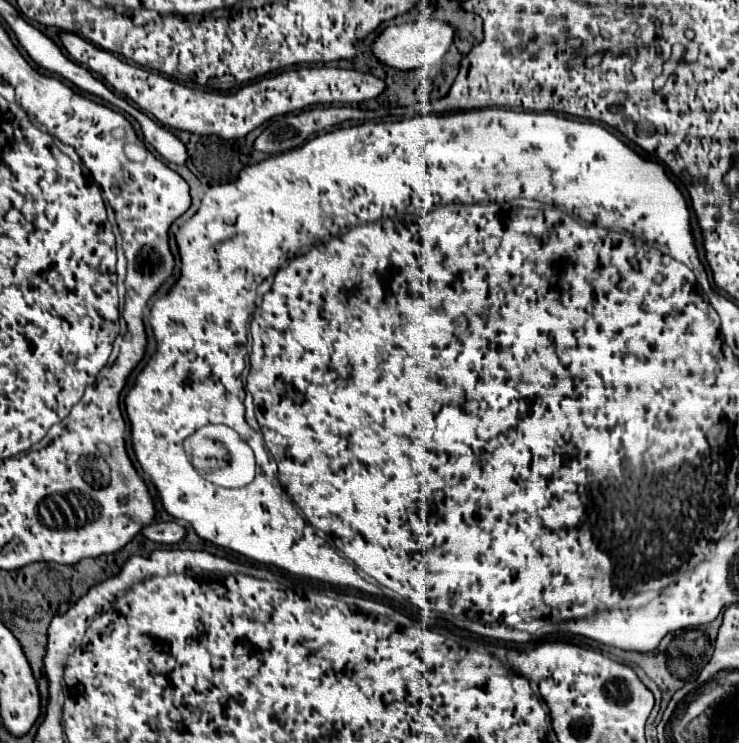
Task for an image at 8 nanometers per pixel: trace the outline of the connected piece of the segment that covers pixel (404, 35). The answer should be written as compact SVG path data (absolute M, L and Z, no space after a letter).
M409 22L409 24L399 24L399 26L387 26L375 42L369 46L371 54L375 56L377 62L395 68L395 70L417 70L417 68L427 68L439 62L447 48L453 42L453 28L443 22L429 22L429 24L419 24L419 22Z

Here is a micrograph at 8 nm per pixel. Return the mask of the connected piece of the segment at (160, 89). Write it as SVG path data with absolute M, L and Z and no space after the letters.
M61 32L61 42L67 48L67 52L85 68L91 72L97 72L101 78L105 78L119 94L133 100L141 110L149 112L155 120L159 120L163 126L185 130L193 134L215 134L221 138L243 138L253 128L261 126L273 116L289 114L295 110L303 110L313 104L351 104L351 102L363 102L377 98L385 90L385 82L375 78L373 74L363 74L357 70L341 70L341 68L297 68L297 70L285 70L275 76L261 78L249 86L243 86L241 90L233 94L219 94L219 92L207 92L199 88L183 86L171 78L165 78L157 72L143 70L141 66L127 64L119 60L115 54L97 48L95 44L83 40L77 34Z

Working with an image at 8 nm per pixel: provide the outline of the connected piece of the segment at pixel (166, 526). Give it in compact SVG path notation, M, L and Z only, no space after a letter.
M153 522L141 530L141 534L159 544L175 544L185 536L185 528L175 522Z

